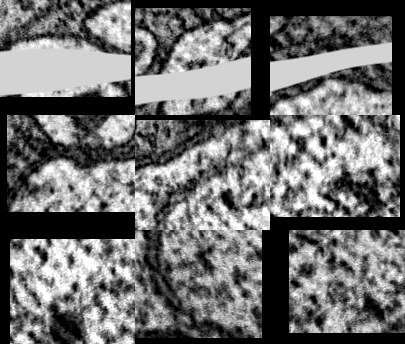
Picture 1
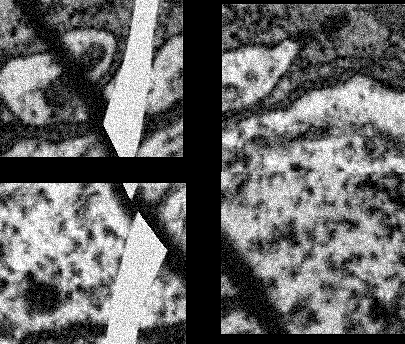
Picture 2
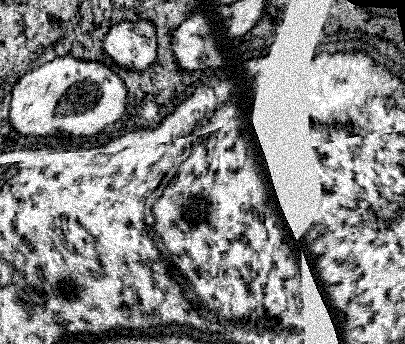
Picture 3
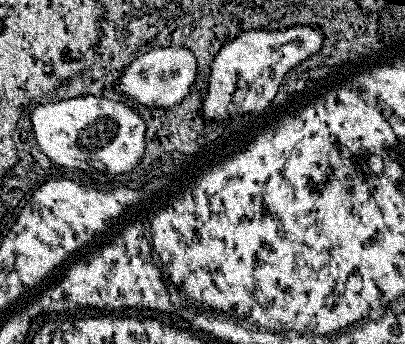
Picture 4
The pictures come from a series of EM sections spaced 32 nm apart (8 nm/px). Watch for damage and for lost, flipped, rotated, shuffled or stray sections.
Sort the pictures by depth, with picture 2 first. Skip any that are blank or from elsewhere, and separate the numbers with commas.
2, 1, 4, 3

